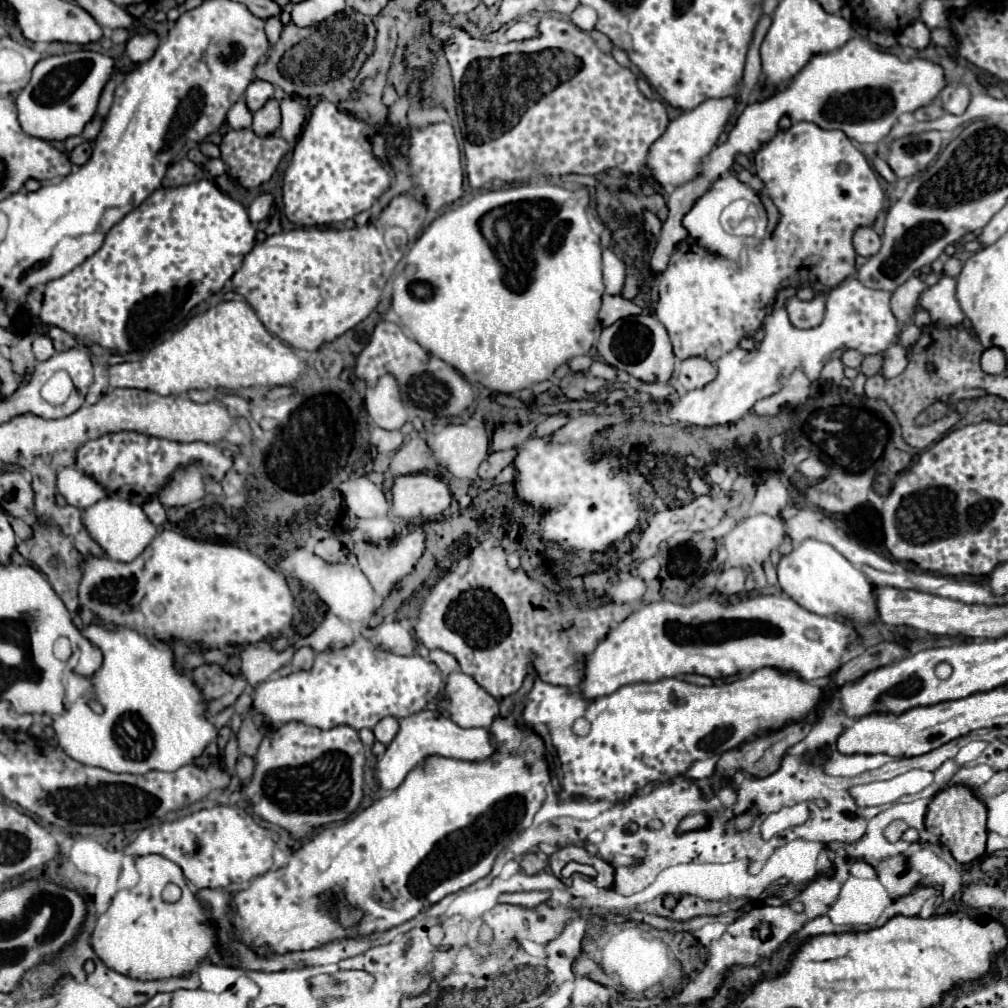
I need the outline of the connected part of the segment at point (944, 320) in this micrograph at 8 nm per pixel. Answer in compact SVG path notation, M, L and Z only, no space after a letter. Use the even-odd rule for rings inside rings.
M942 274L934 286L926 286L918 298L918 308L926 310L934 324L940 326L956 326L962 324L964 312L958 306L954 296L956 280L952 276Z

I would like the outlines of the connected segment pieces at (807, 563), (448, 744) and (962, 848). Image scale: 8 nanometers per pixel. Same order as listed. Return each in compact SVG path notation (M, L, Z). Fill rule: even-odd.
M804 540L788 556L780 558L778 584L802 608L818 616L842 616L860 626L876 624L876 598L872 598L874 584L854 568L840 552L820 540Z
M420 710L400 720L398 736L392 740L392 744L388 744L386 754L378 758L376 780L380 782L382 788L394 790L404 782L406 774L414 770L418 764L422 764L424 758L430 754L476 762L476 760L486 760L488 756L492 756L492 752L494 752L494 744L486 728L462 728L456 722L452 722L448 716L436 710Z
M952 786L934 796L926 812L926 830L936 834L956 862L968 864L986 852L986 806L966 786Z

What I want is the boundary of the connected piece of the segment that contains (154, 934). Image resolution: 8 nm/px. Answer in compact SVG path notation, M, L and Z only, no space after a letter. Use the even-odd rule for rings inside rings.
M146 854L136 858L136 870L140 874L140 880L134 888L118 890L112 898L110 908L98 918L94 932L92 932L92 948L96 956L118 974L130 976L130 978L172 978L180 974L192 974L202 964L208 962L208 956L218 948L222 958L232 958L232 952L222 948L216 924L206 916L206 904L200 902L190 886L190 882L184 878L184 872L176 862L160 856L160 854ZM168 882L174 882L182 888L182 898L176 904L168 904L162 900L162 890Z

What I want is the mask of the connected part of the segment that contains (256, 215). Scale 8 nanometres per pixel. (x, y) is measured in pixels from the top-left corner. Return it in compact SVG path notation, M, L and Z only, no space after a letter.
M260 194L250 210L248 210L248 216L250 216L250 222L256 226L260 220L266 220L268 218L268 212L270 212L270 206L272 206L272 194Z

